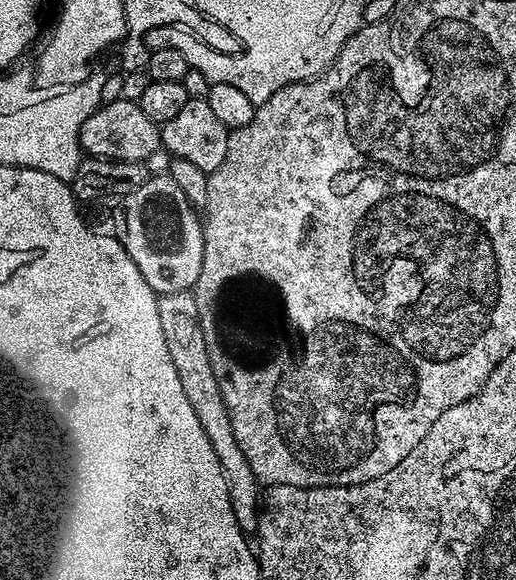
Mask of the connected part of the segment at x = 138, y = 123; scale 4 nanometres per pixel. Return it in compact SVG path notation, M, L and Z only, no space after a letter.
M115 97L111 103L103 102L91 115L86 116L78 143L87 156L95 159L140 163L162 146L162 133L159 124L153 123L137 101Z

